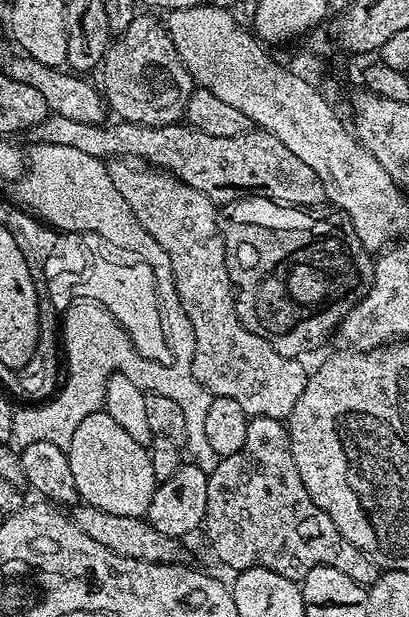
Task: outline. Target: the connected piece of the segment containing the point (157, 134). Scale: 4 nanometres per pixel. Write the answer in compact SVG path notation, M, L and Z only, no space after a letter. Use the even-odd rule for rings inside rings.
M50 113L49 117L44 122L35 124L27 131L28 141L33 144L63 144L65 148L79 148L79 152L87 152L87 156L95 156L102 160L112 160L114 158L135 158L142 162L147 162L151 166L156 166L158 170L168 170L174 174L179 180L183 180L191 188L195 188L199 192L203 192L209 197L214 204L224 204L226 202L235 202L238 198L269 198L272 202L280 202L287 206L295 206L298 208L317 208L313 206L326 205L327 199L325 189L323 188L323 180L319 180L319 176L315 176L315 171L303 164L303 160L299 160L299 156L295 156L295 152L291 152L291 148L287 148L287 144L283 144L273 134L268 133L260 128L250 129L248 134L240 134L239 136L207 136L207 132L196 130L195 127L188 124L174 124L171 126L140 126L134 122L114 121L114 126L110 124L94 124L91 122L80 122L79 120L67 120L67 116L59 116L58 114Z

